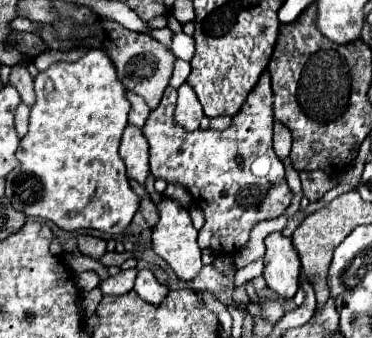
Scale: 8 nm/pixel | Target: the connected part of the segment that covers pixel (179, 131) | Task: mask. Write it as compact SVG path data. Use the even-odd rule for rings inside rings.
M264 69L254 91L250 91L246 103L232 117L230 127L224 131L214 129L186 131L182 129L182 125L176 123L174 109L176 109L176 89L166 87L160 105L150 113L146 125L142 127L142 133L146 135L146 141L150 145L150 171L154 179L164 179L168 185L180 183L190 191L190 195L198 195L196 201L206 217L206 223L198 233L198 245L202 251L210 249L214 255L236 255L246 245L248 235L258 221L280 217L292 203L292 191L284 177L284 163L272 149L274 115L272 115L270 75Z

